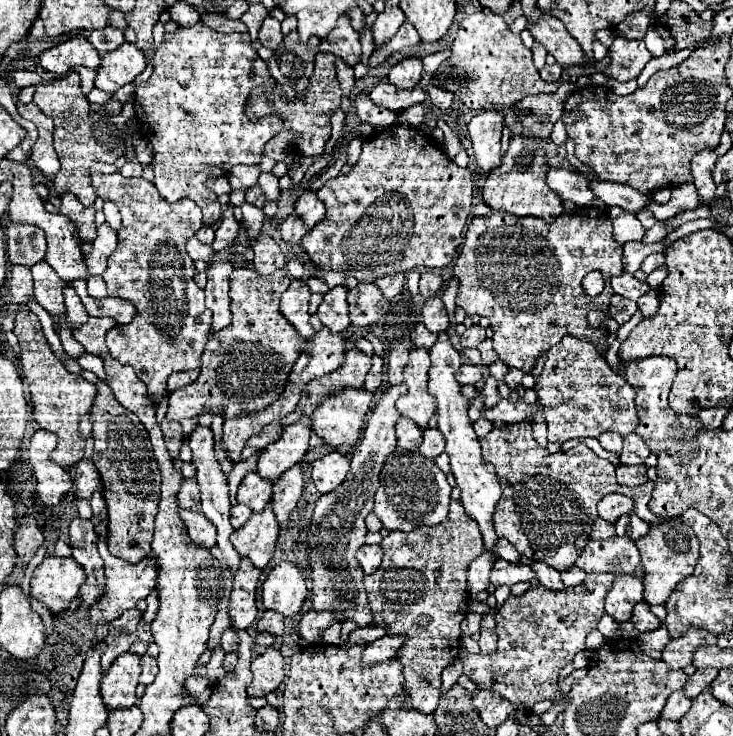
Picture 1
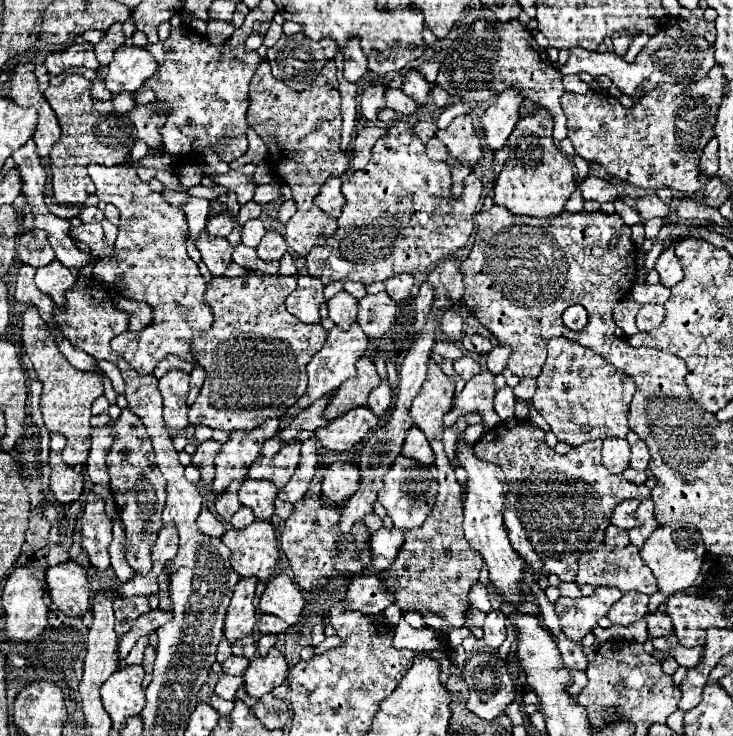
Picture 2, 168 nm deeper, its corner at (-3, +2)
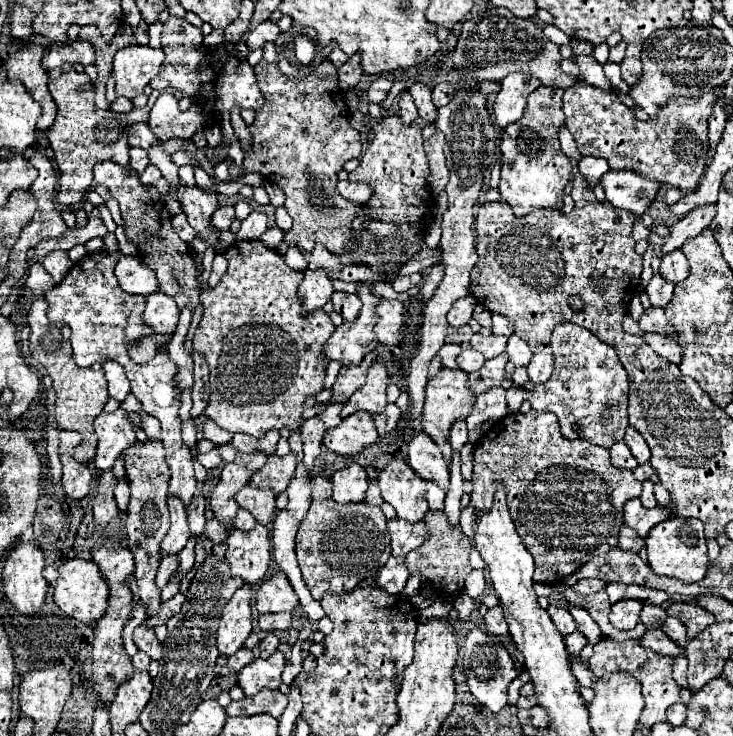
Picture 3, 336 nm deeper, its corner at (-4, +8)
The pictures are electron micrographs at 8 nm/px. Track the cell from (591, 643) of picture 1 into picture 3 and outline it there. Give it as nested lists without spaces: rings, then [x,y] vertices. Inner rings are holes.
[[[573,631],[571,635],[565,637],[565,645],[569,647],[569,655],[575,657],[575,655],[579,655],[581,649],[587,645],[587,637],[585,637],[583,633],[579,633],[579,631]]]

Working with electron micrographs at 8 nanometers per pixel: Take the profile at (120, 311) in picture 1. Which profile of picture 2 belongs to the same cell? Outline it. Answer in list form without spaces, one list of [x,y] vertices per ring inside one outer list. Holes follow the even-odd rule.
[[[118,297],[116,307],[130,315],[130,331],[140,331],[140,329],[146,329],[148,325],[152,325],[152,307],[148,303]]]

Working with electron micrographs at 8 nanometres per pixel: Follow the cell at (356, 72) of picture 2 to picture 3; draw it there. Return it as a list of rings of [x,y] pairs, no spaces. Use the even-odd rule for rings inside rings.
[[[355,53],[339,69],[339,83],[341,83],[341,87],[355,87],[359,83],[359,79],[361,79],[361,73],[363,73],[363,69],[361,69],[361,55]]]

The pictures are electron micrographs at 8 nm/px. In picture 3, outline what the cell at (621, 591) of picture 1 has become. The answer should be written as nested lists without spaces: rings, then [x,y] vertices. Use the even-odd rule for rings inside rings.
[[[621,599],[611,605],[609,621],[617,629],[633,629],[639,623],[641,609],[643,609],[641,599]]]

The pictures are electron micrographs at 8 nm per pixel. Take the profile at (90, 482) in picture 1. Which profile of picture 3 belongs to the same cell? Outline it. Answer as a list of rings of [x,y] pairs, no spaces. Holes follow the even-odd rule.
[[[117,409],[115,413],[97,415],[95,433],[99,437],[99,445],[97,445],[93,463],[99,471],[113,469],[113,463],[121,455],[121,451],[137,441],[135,433],[133,433],[133,425],[125,417],[123,409]]]

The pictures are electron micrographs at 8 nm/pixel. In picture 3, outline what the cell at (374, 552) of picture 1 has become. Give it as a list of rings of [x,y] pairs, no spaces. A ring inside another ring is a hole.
[[[395,517],[387,521],[387,531],[391,535],[391,551],[395,557],[405,557],[425,541],[425,525],[421,521],[409,523]]]

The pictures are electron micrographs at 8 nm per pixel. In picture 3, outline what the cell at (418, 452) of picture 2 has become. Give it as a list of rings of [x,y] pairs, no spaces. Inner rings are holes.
[[[419,431],[407,445],[407,461],[409,465],[423,477],[433,479],[443,487],[449,489],[449,467],[445,459],[441,457],[439,447],[433,443],[429,435]]]

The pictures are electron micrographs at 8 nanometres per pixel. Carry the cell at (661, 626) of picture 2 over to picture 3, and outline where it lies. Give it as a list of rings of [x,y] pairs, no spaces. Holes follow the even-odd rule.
[[[667,617],[667,619],[665,619],[665,623],[661,625],[661,629],[665,631],[665,635],[667,635],[669,639],[673,639],[677,645],[685,647],[685,643],[687,643],[685,625],[681,625],[681,623],[679,623],[675,617]]]

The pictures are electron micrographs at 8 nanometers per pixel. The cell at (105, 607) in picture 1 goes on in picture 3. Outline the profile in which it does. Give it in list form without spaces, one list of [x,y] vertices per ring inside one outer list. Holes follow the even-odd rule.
[[[169,495],[167,505],[169,505],[169,515],[171,515],[171,529],[165,535],[165,539],[161,541],[161,557],[179,553],[185,547],[187,539],[191,537],[189,525],[187,525],[187,513],[185,513],[181,499]]]

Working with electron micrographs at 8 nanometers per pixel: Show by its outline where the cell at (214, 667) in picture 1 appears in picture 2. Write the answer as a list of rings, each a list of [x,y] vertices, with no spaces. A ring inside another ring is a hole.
[[[222,675],[220,677],[220,681],[218,681],[218,685],[216,685],[216,689],[214,689],[214,693],[218,695],[218,697],[222,697],[222,699],[234,699],[234,693],[236,693],[236,689],[242,685],[242,677],[238,675],[238,677],[232,677],[232,675]]]

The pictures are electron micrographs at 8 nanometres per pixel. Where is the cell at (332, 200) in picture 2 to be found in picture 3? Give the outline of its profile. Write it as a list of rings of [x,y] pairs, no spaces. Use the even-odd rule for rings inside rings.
[[[339,181],[337,191],[347,201],[355,201],[355,203],[365,203],[371,195],[371,191],[369,191],[369,187],[365,187],[365,183],[351,183],[351,181]]]

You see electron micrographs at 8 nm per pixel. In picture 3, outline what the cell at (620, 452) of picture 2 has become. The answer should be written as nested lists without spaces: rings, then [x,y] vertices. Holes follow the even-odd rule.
[[[617,441],[609,449],[609,453],[611,453],[611,463],[615,467],[621,467],[621,469],[635,469],[637,467],[637,459],[633,459],[633,455],[631,455],[625,441]]]

